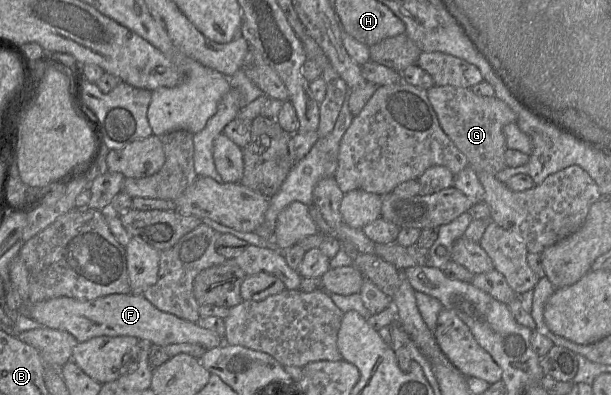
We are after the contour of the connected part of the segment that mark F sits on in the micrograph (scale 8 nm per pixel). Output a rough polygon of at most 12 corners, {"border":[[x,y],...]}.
{"border":[[143,294],[57,297],[28,316],[78,343],[132,336],[159,346],[224,343]]}

